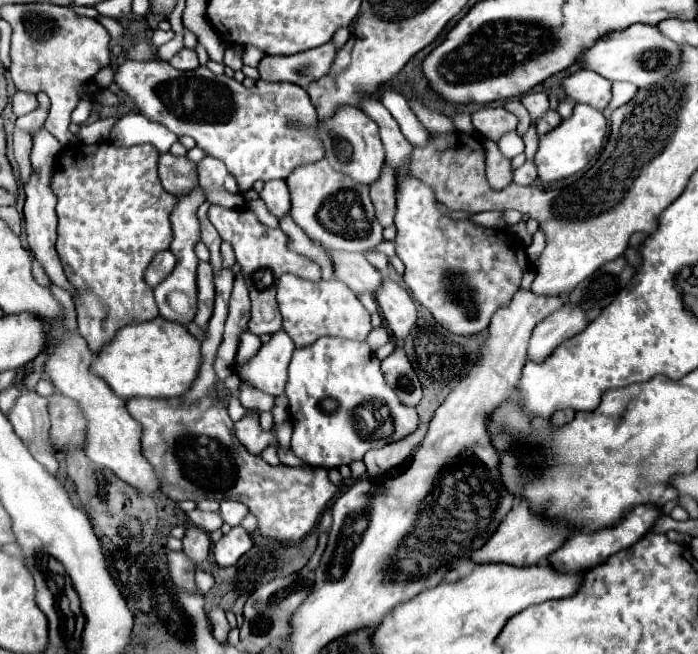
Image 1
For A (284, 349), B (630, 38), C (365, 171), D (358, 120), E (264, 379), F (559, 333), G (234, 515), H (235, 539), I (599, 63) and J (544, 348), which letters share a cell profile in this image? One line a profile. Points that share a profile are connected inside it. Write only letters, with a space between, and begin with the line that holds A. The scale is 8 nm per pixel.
A E
B I
C D
F J
G
H

